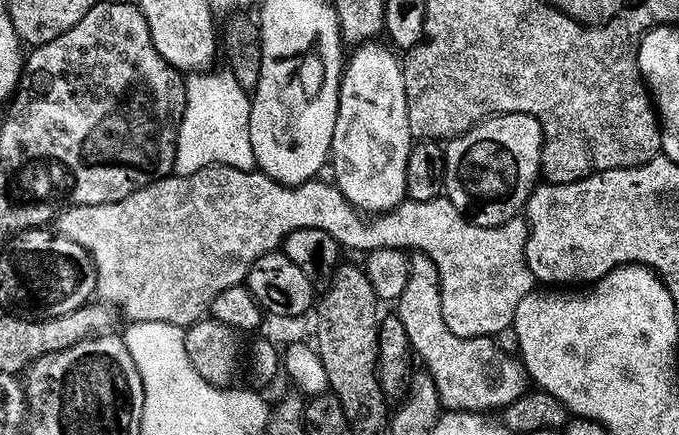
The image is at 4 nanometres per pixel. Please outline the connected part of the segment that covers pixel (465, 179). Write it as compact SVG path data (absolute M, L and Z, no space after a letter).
M502 112L498 116L489 116L474 125L469 132L452 137L443 145L444 196L454 207L467 210L472 223L478 226L497 228L507 220L517 219L525 211L528 196L541 175L540 159L543 149L544 135L538 118L525 112Z

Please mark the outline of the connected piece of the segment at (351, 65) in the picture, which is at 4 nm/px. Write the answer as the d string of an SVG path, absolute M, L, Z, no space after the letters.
M364 42L347 59L344 74L340 78L338 114L334 122L334 138L330 153L331 179L353 206L368 214L392 211L406 196L406 164L414 137L410 130L410 118L406 114L406 82L401 61L387 43Z

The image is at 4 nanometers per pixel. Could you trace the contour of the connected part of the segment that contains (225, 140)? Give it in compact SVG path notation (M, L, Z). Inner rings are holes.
M196 70L185 79L186 110L176 139L175 175L189 176L211 164L228 164L247 172L256 168L254 146L250 144L249 93L238 86L232 72L212 71Z

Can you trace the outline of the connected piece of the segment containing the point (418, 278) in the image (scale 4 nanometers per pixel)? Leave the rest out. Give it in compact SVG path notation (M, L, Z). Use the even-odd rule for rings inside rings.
M413 251L408 261L408 277L406 288L402 290L399 300L394 304L395 315L402 318L402 326L406 330L406 338L411 349L421 356L423 367L430 374L434 386L438 390L441 409L450 412L483 412L491 413L491 408L503 410L514 403L519 396L529 391L530 377L524 370L523 363L515 355L512 356L491 336L475 336L474 338L458 338L458 334L450 334L446 326L446 318L442 318L442 298L440 297L440 275L438 266L424 252Z

